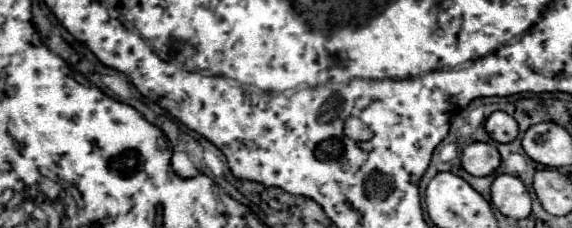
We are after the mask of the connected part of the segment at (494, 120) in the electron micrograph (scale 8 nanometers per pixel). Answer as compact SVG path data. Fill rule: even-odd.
M504 111L492 113L484 123L488 135L498 143L510 143L518 137L518 123Z

